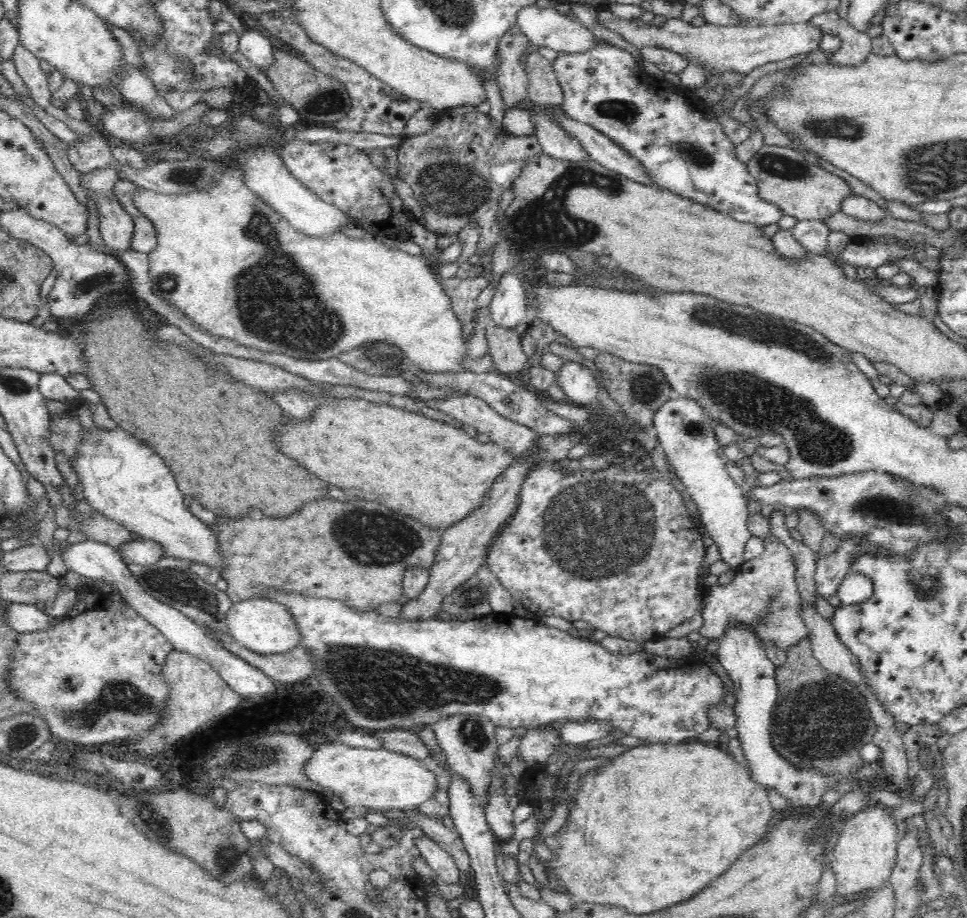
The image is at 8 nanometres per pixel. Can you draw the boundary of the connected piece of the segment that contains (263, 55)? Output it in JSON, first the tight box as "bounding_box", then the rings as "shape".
{"bounding_box":[239,29,274,71],"shape":[[[246,29],[240,38],[239,51],[252,61],[257,68],[264,68],[266,71],[268,66],[274,61],[274,42],[270,38],[263,36],[257,29]]]}

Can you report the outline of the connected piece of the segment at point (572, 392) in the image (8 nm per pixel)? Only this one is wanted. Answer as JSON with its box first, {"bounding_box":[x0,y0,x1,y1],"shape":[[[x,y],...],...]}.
{"bounding_box":[556,361,600,405],"shape":[[[567,361],[556,374],[556,383],[566,394],[567,401],[575,405],[597,403],[600,379],[596,379],[590,368],[578,362]]]}

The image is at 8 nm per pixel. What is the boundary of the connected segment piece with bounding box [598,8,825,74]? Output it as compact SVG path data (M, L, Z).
M608 8L598 10L598 23L606 25L608 29L618 31L624 39L639 49L645 46L666 48L688 59L689 63L698 63L708 70L716 72L734 71L748 74L754 68L786 60L800 54L810 54L819 48L820 40L824 37L822 27L810 21L793 23L764 24L758 26L720 26L705 23L694 26L686 24L681 17L670 18L662 24L655 26L653 23L644 24L639 19L620 20Z

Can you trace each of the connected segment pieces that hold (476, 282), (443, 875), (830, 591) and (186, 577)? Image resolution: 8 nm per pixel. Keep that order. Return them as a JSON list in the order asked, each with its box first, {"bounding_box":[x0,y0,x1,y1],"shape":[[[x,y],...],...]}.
[{"bounding_box":[441,274,491,338],"shape":[[[487,274],[476,275],[471,279],[461,279],[457,276],[449,279],[441,279],[444,291],[452,299],[452,308],[458,314],[459,320],[465,328],[465,336],[469,338],[474,330],[474,317],[477,305],[477,298],[491,282],[487,279]]]},{"bounding_box":[417,836,461,884],"shape":[[[428,836],[421,839],[417,844],[419,844],[421,856],[436,872],[436,880],[440,880],[444,884],[459,883],[461,871],[457,868],[453,857]]]},{"bounding_box":[815,540,860,600],"shape":[[[842,540],[836,551],[817,558],[815,587],[824,600],[832,600],[850,572],[852,556],[860,555],[859,546],[853,540]]]},{"bounding_box":[128,557,232,631],"shape":[[[162,557],[154,564],[140,566],[138,564],[128,564],[130,570],[140,581],[140,585],[146,589],[154,598],[168,604],[171,608],[192,619],[196,624],[210,626],[218,631],[226,631],[225,614],[232,606],[231,598],[226,591],[221,591],[216,585],[204,582],[192,569],[186,560]]]}]

